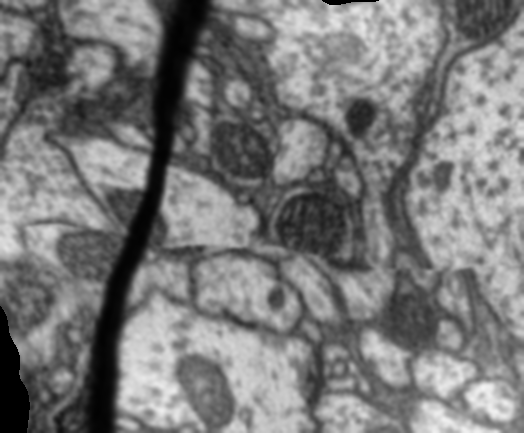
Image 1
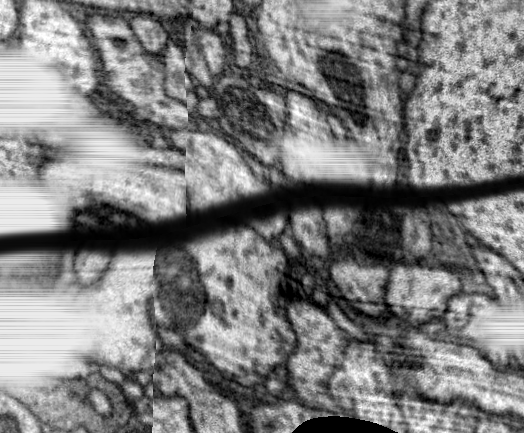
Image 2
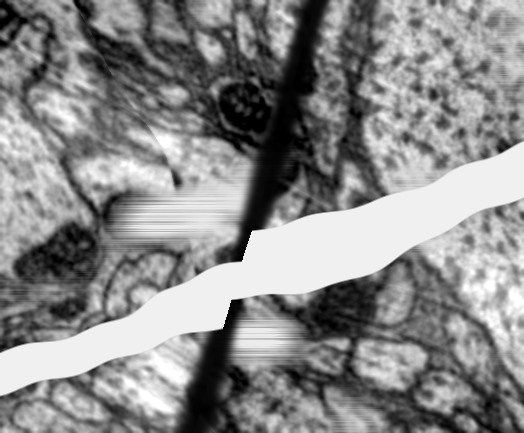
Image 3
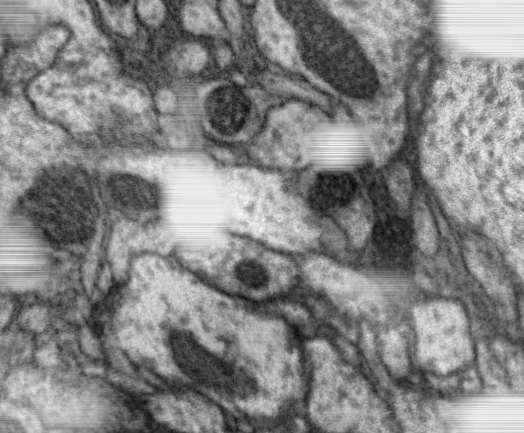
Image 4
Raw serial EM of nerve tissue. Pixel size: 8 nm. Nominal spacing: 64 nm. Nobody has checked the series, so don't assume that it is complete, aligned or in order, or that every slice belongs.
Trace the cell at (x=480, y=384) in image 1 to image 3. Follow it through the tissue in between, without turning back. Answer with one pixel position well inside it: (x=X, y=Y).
(x=443, y=392)

